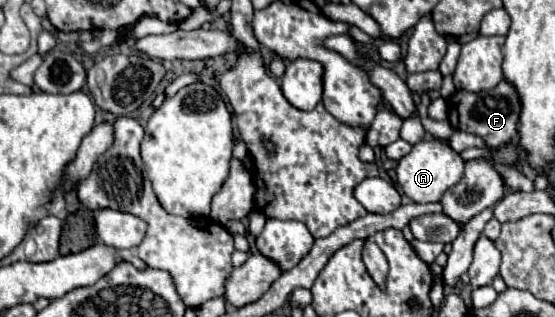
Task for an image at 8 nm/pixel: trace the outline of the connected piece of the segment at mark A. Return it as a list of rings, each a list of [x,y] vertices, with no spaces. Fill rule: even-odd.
[[[422,140],[410,154],[406,154],[396,168],[398,186],[414,202],[438,202],[448,188],[452,188],[464,174],[464,160],[444,140]]]

